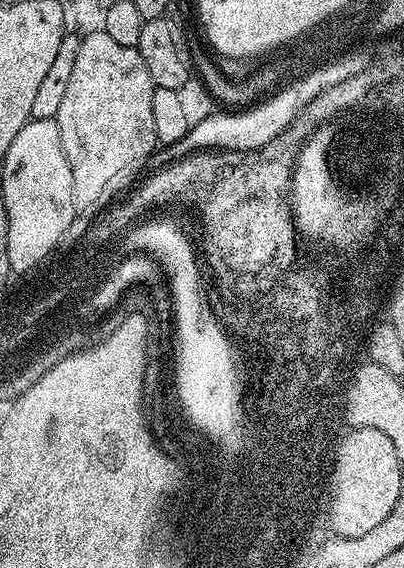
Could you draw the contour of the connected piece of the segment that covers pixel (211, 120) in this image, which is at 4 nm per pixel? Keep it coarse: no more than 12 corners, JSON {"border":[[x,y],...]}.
{"border":[[341,76],[309,78],[273,102],[210,112],[147,163],[156,172],[196,151],[238,150],[273,138],[321,86]]}

